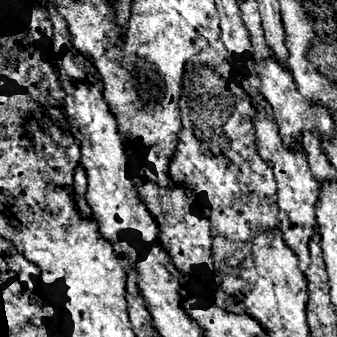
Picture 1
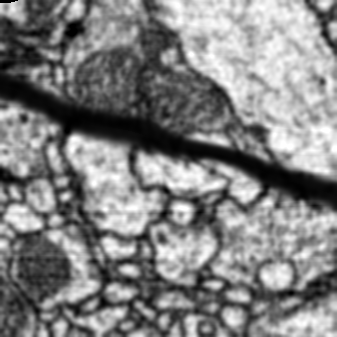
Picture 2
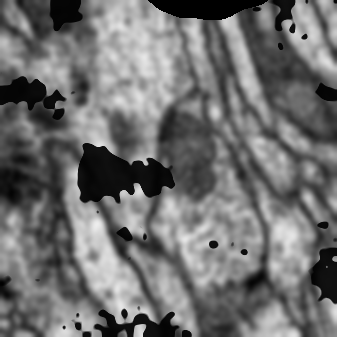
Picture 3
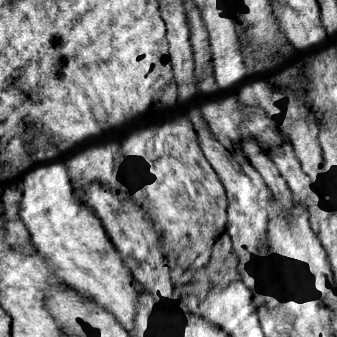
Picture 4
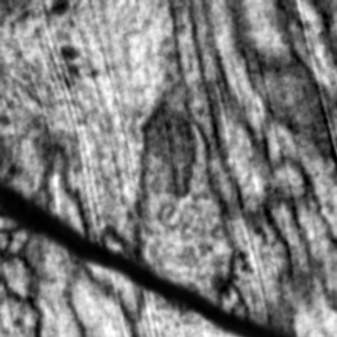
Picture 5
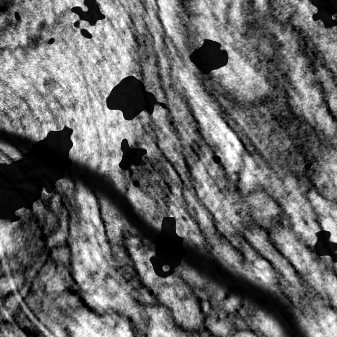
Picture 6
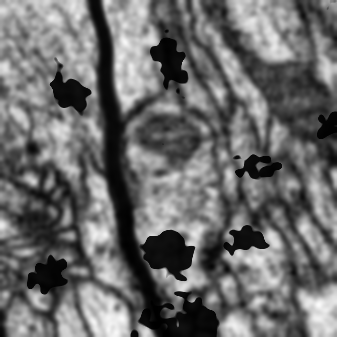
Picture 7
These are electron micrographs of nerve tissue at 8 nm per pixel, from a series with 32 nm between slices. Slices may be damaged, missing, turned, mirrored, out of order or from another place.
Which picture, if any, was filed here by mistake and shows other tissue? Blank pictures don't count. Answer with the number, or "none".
2

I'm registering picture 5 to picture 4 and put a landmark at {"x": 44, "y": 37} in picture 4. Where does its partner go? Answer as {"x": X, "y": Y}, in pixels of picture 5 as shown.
{"x": 55, "y": 51}

